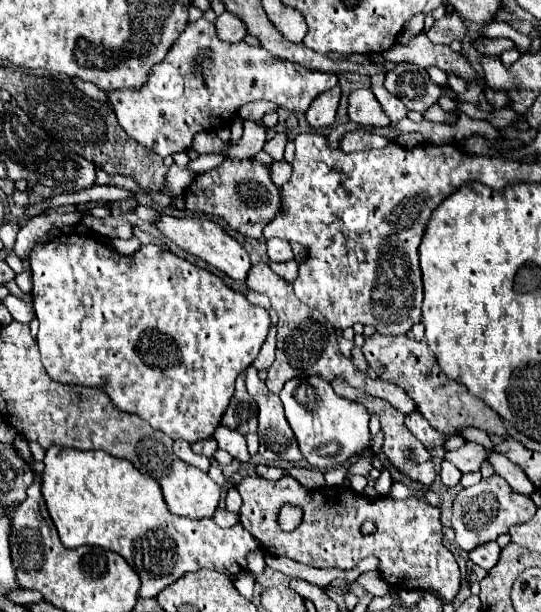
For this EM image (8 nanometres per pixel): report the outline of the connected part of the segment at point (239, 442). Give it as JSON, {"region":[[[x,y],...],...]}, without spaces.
{"region":[[[219,424],[219,426],[215,428],[213,438],[217,440],[219,448],[221,448],[221,450],[227,450],[235,460],[239,460],[239,462],[243,462],[243,464],[247,464],[247,462],[251,460],[251,456],[249,456],[249,452],[247,452],[247,442],[245,442],[245,436],[243,436],[243,434],[239,434],[239,432],[235,432],[235,430]]]}

